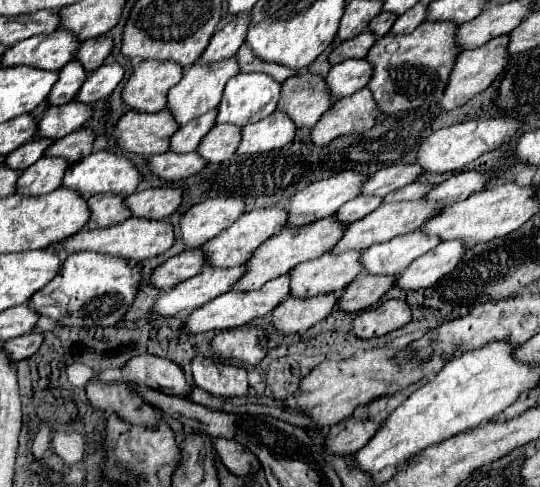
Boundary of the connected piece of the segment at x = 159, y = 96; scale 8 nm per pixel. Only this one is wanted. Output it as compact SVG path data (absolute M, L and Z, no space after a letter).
M141 61L125 81L121 99L133 111L155 113L163 109L167 101L167 89L171 89L171 85L179 81L179 77L181 67L177 67L175 63Z

